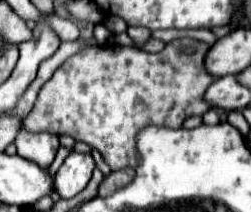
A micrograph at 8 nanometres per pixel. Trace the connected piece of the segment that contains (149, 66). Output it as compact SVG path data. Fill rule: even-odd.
M175 39L165 45L159 53L147 53L135 47L119 47L119 45L87 45L83 51L71 55L53 77L41 87L39 97L25 117L25 129L29 131L51 131L55 135L71 135L75 141L85 141L95 147L111 171L119 171L125 167L137 167L137 133L145 125L167 125L181 127L187 117L203 115L209 105L203 101L203 93L213 83L213 77L205 71L203 59L209 51L207 43L195 39ZM191 47L193 53L185 53Z

